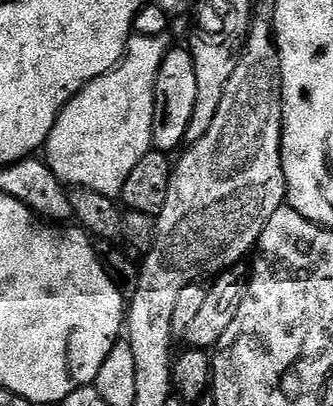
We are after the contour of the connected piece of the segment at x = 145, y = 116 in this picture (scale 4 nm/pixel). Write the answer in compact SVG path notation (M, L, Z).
M131 35L126 54L113 72L98 76L80 90L64 106L62 113L50 131L44 145L46 164L56 174L63 185L75 188L96 190L96 194L104 194L115 198L121 197L124 182L128 182L128 174L136 167L136 162L144 158L144 154L152 151L152 118L154 117L154 91L156 78L160 74L160 62L168 51L167 37Z

